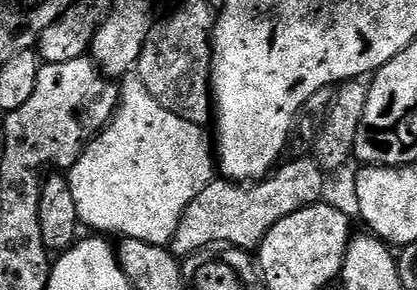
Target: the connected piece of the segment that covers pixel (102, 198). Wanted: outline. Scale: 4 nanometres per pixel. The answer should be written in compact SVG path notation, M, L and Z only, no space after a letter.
M129 74L119 81L119 85L120 104L112 116L112 121L90 141L86 151L78 158L78 162L74 162L74 166L67 169L70 194L74 194L74 206L78 206L78 218L85 229L92 228L88 230L95 230L97 233L107 234L109 237L138 238L138 242L150 242L154 246L168 246L171 245L174 238L174 230L178 230L178 222L182 218L186 206L190 206L190 202L194 202L194 198L198 194L202 194L202 190L206 190L208 183L214 179L214 144L209 133L207 136L201 125L186 122L186 118L178 118L178 114L170 114L170 110L166 110L166 106L162 106L158 102L158 98L154 98L154 94L150 94L150 90L146 90L146 86L142 86L140 76Z

